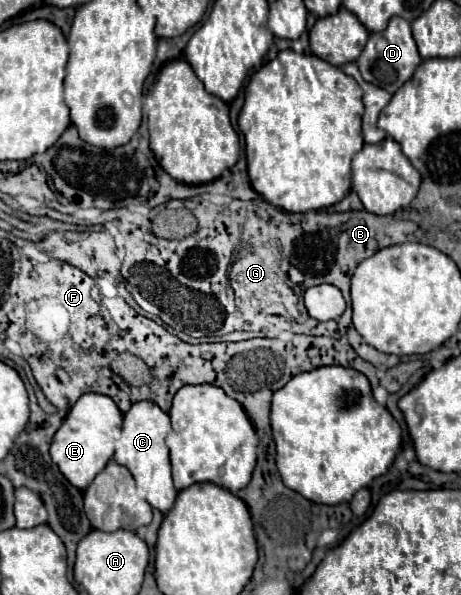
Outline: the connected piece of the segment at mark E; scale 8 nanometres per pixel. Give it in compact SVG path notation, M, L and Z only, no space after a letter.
M89 392L73 404L51 442L53 462L73 486L85 490L93 482L93 478L105 468L105 464L115 456L115 446L123 430L123 416L125 413L105 394Z

